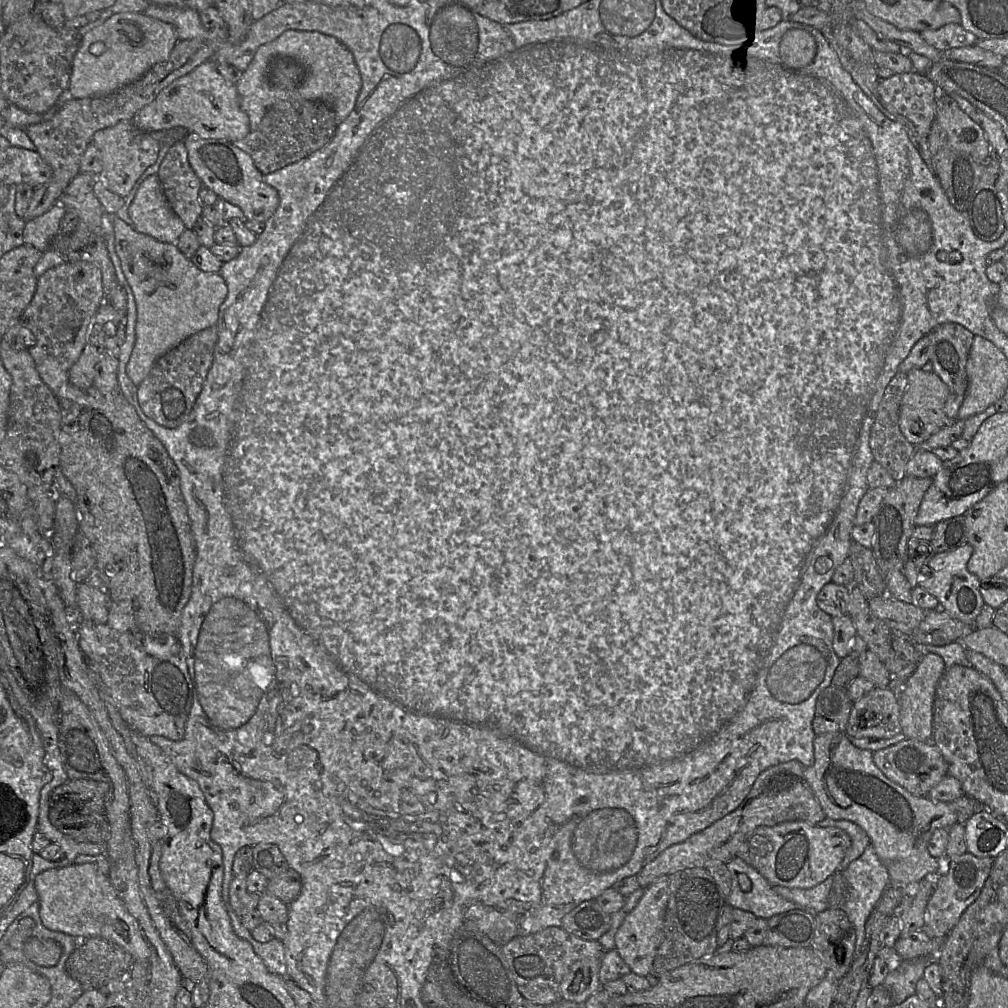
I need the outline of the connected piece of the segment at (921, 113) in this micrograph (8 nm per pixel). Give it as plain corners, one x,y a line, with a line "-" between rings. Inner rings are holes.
894,74
879,81
877,93
888,110
908,119
920,136
928,138
939,92
925,74

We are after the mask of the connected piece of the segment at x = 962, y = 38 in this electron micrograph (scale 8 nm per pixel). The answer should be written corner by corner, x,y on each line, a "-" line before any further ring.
950,23
936,30
924,30
919,33
927,44
942,52
975,45
978,39
975,34
966,31
959,23

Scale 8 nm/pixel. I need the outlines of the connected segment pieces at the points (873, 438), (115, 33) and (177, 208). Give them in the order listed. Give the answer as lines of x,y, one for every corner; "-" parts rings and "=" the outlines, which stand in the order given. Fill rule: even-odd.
897,372
885,389
870,433
870,448
878,462
897,482
906,476
906,465
917,450
902,434
899,426
900,403
907,385
907,373
=
118,13
87,32
74,56
68,90
74,99
109,95
140,79
157,63
166,61
177,43
175,28
144,13
=
184,141
169,148
157,176
171,209
187,229
193,229
202,214
199,191
203,184
189,164

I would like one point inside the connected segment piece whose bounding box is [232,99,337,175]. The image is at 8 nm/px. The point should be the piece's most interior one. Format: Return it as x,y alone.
291,130

